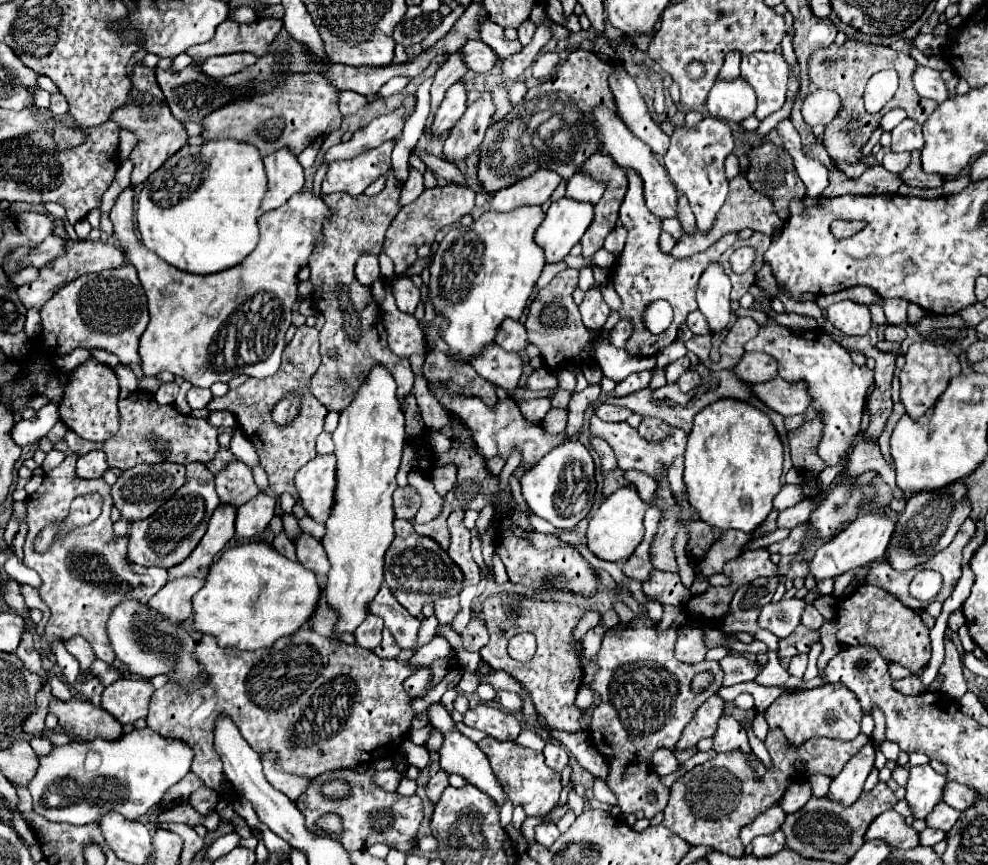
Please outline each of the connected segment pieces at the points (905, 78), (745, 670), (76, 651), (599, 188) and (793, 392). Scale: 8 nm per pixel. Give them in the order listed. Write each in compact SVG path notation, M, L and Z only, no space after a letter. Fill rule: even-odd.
M846 41L844 45L830 45L826 49L818 49L816 53L812 53L810 57L810 63L808 63L808 75L810 75L810 81L818 87L818 89L830 89L830 91L836 91L842 99L842 109L840 113L836 115L836 119L826 127L824 131L824 147L828 151L828 155L836 161L846 161L846 163L856 163L856 159L860 159L860 147L870 139L872 131L880 125L880 119L882 115L888 111L888 109L894 109L894 107L900 107L908 113L910 119L914 119L916 123L924 123L938 107L936 101L932 99L924 99L920 97L916 91L914 91L914 83L912 83L912 75L914 75L914 67L916 67L916 61L908 55L908 53L902 53L902 51L894 51L890 47L880 47L880 45L864 45L864 43L856 43L856 41ZM822 61L834 61L834 65L830 69L826 69L822 65ZM882 69L894 69L900 77L900 87L896 91L896 95L892 97L892 101L880 111L880 113L866 113L864 109L864 101L862 101L862 93L864 93L864 85L868 83L868 79L882 71Z
M734 655L734 657L724 657L718 661L720 669L724 671L724 687L728 685L736 685L742 681L754 681L754 677L760 671L760 663L750 663L748 659L744 659L742 655Z
M72 637L70 641L66 641L66 649L78 660L81 672L90 670L90 665L96 659L96 655L84 637Z
M576 173L566 187L566 197L582 203L592 203L592 205L598 203L602 193L604 193L604 185L600 181L594 181L586 173Z
M774 377L766 383L754 383L750 385L750 391L766 407L780 413L782 417L802 413L810 405L810 397L806 393L804 383L788 383L780 377Z

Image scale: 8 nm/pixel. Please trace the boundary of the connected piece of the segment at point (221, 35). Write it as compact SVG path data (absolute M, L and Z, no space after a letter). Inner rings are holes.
M259 18L252 25L226 19L224 23L218 25L216 35L210 41L190 47L186 55L190 55L192 63L196 65L202 63L202 59L216 55L230 55L238 51L248 51L262 57L270 41L274 41L274 37L279 34L282 27L282 20L277 19Z

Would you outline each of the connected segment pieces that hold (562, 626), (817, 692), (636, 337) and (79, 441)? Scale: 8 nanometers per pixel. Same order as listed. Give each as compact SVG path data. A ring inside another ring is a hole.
M510 593L492 595L482 603L482 617L484 617L486 629L490 633L488 645L484 645L480 649L482 661L486 661L494 669L506 671L516 681L520 681L530 691L536 711L540 715L544 715L548 725L554 729L568 731L568 733L588 731L582 725L582 715L586 713L586 709L576 707L576 693L582 683L582 667L580 667L576 653L570 649L574 625L578 623L578 619L584 613L586 611L576 605L552 603L552 601L546 603L546 601L526 599L526 597L518 597L518 595L510 595ZM522 631L534 633L534 637L538 641L536 655L526 663L514 661L506 651L508 641Z
M826 683L822 687L804 689L792 695L784 693L766 709L768 725L772 729L780 727L792 745L800 745L810 737L832 737L832 739L852 741L860 733L862 717L864 717L864 711L856 695L840 683Z
M628 171L628 193L624 197L624 203L620 207L620 221L628 231L628 239L626 239L626 247L620 253L616 267L612 271L612 285L616 289L616 293L620 295L620 319L628 319L632 323L632 335L626 341L626 353L630 353L632 357L654 357L660 349L664 349L666 345L670 345L676 339L678 333L678 325L688 317L688 313L698 309L696 303L696 287L698 287L698 279L702 275L702 271L708 267L708 263L716 261L734 241L736 241L736 233L728 233L724 235L718 243L714 243L712 247L708 247L706 251L686 257L686 259L674 259L672 255L666 255L660 251L658 247L658 237L660 237L660 219L654 217L648 207L644 205L642 199L642 179L638 177L638 173ZM654 299L666 299L672 309L674 309L674 321L672 325L660 333L660 335L650 335L644 329L642 323L642 311L648 303L652 303Z
M134 391L126 399L120 401L120 429L114 437L110 437L106 443L94 443L86 441L74 431L68 431L64 441L68 443L68 449L76 455L86 455L94 449L100 449L108 457L108 465L112 469L126 471L130 467L136 467L140 463L210 463L214 459L218 445L218 429L210 425L206 419L194 419L190 415L180 415L172 405L158 405L154 401L154 395L148 391Z

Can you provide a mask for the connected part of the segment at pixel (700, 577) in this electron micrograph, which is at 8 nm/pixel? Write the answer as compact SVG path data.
M724 531L722 537L708 549L706 559L696 567L696 579L690 587L692 595L700 595L702 591L706 591L708 581L706 577L722 573L724 563L728 563L730 559L736 559L744 547L744 543L750 539L750 535L744 535L744 531Z

